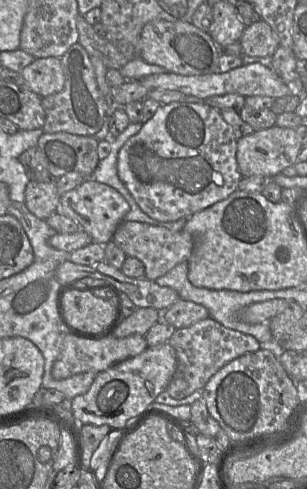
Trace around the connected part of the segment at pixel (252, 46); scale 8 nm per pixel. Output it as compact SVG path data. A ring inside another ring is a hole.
M262 19L245 27L240 43L244 56L259 57L268 64L280 46L277 36L269 24Z

